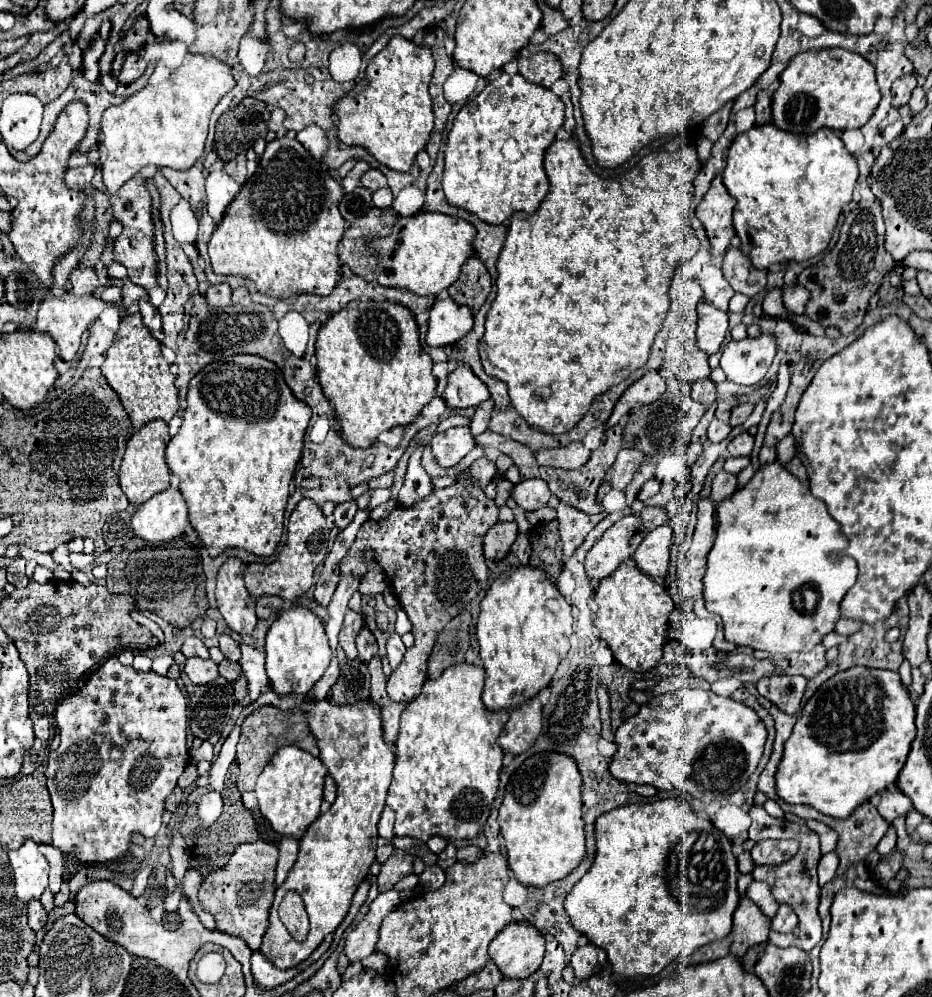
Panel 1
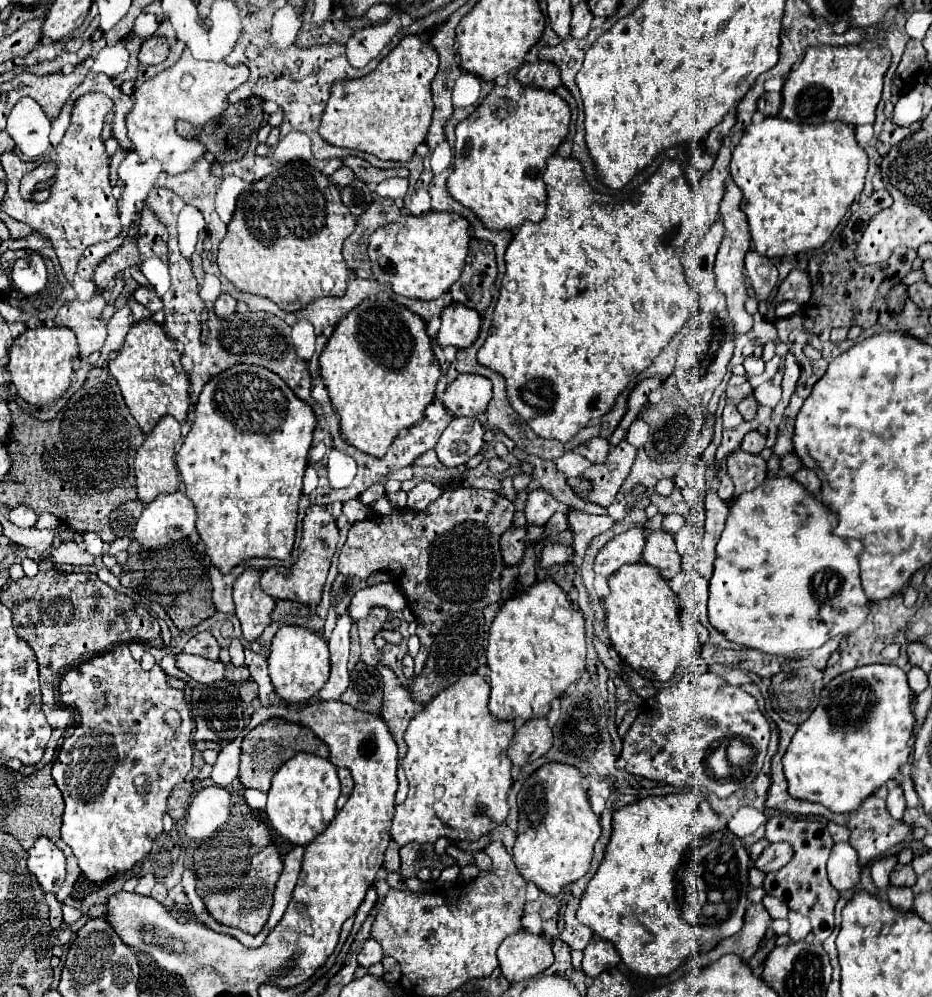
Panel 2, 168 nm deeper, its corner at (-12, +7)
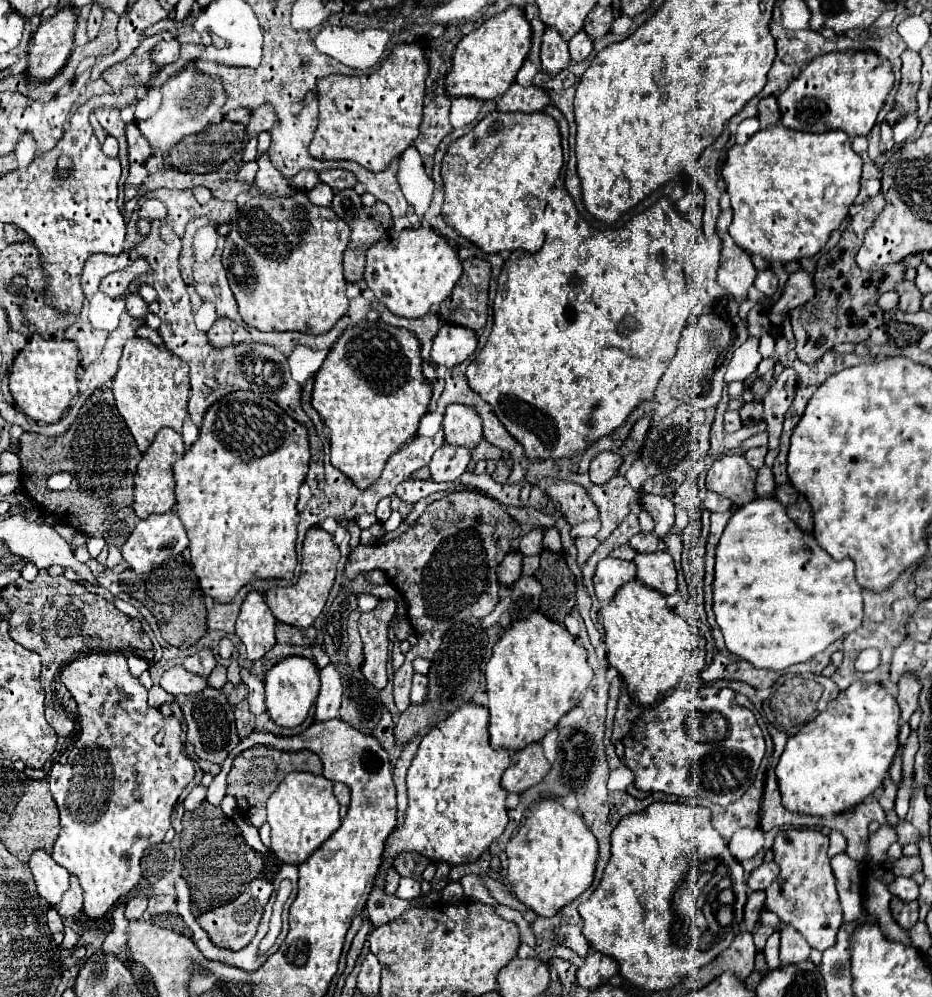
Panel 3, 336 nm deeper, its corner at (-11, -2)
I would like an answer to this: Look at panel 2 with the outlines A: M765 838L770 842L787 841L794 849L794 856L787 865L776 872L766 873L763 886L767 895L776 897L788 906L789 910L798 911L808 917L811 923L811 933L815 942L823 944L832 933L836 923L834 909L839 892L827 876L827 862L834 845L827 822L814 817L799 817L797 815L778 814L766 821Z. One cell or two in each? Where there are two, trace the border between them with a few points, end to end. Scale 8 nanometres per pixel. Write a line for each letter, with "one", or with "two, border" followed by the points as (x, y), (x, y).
A: one

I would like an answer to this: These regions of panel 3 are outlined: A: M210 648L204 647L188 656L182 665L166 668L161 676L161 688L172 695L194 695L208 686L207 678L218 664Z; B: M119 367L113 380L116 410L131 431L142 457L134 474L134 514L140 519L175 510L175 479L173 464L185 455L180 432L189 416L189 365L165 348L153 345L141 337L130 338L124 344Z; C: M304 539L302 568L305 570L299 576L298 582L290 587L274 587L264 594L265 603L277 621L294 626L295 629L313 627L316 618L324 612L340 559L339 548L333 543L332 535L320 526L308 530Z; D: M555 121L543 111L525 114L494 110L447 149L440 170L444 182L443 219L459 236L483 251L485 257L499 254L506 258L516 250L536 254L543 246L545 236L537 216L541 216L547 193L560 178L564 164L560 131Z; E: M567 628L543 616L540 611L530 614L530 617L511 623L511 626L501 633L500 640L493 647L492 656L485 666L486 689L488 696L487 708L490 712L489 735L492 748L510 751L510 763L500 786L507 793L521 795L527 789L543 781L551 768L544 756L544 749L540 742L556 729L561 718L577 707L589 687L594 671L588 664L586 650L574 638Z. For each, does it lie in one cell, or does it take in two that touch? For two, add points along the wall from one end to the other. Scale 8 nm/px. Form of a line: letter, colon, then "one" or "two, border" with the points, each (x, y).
A: two, border (182, 665), (189, 672), (206, 679)
B: two, border (179, 433), (171, 427), (163, 427), (154, 436), (144, 453)
C: one
D: one
E: two, border (539, 743), (535, 742), (526, 745), (521, 750), (510, 751)

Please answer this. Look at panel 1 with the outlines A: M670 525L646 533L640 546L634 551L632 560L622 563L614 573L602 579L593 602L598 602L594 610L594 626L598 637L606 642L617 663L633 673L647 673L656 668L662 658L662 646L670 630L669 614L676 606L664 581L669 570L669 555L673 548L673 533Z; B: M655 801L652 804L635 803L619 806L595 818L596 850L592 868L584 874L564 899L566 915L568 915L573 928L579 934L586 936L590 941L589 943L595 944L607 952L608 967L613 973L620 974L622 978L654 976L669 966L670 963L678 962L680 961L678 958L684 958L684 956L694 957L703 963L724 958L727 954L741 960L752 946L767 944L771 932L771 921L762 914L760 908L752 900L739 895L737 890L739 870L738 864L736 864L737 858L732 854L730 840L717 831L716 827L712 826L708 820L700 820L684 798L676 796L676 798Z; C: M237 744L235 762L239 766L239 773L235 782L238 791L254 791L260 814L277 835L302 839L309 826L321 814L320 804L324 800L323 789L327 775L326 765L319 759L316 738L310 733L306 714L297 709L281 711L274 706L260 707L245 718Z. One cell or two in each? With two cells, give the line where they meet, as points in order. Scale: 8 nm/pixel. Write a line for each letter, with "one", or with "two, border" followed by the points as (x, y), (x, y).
A: two, border (630, 561), (655, 581), (663, 582)
B: two, border (741, 897), (733, 911), (732, 925), (729, 932), (721, 939), (705, 944), (694, 956)
C: two, border (318, 757), (296, 745), (284, 745), (271, 757), (257, 776), (254, 790)

